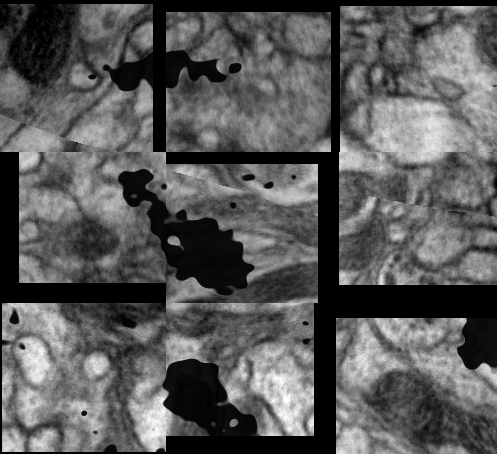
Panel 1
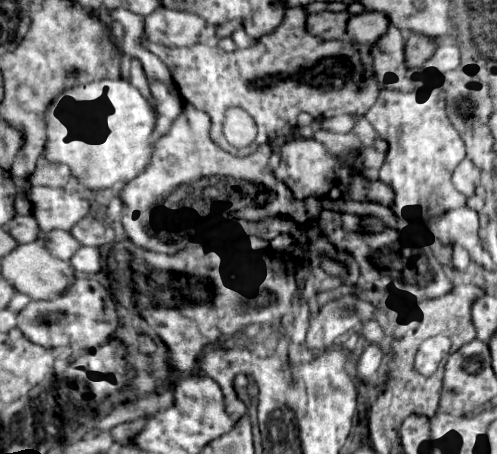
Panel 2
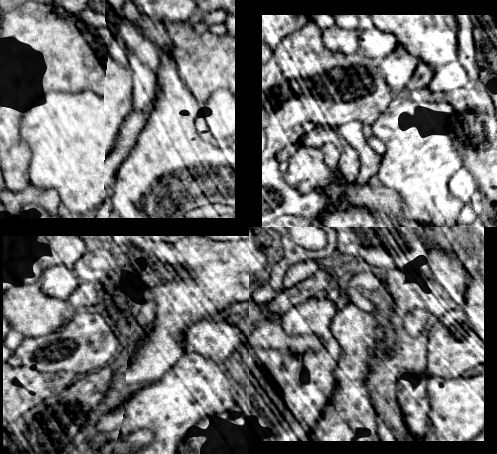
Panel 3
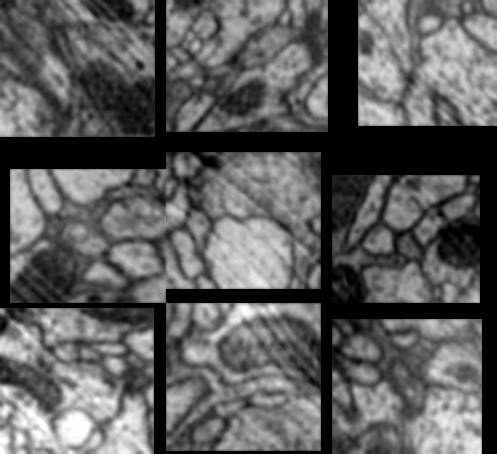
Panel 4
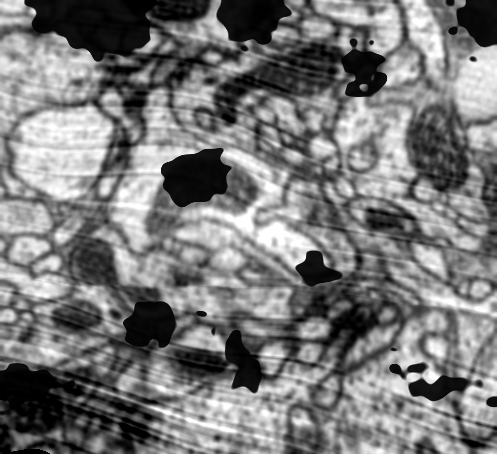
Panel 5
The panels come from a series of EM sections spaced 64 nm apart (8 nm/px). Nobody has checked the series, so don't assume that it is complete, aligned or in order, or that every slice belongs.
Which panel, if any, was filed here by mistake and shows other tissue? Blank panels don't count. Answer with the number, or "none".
none

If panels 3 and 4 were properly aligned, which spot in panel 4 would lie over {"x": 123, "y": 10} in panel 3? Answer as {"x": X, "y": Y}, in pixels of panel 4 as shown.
{"x": 180, "y": 180}

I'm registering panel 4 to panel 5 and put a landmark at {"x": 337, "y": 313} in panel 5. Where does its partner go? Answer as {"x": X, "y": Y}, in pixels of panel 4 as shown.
{"x": 337, "y": 331}

